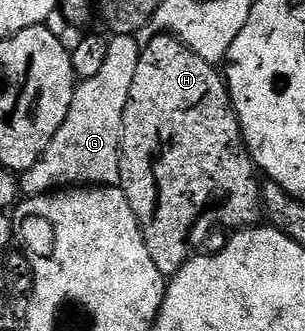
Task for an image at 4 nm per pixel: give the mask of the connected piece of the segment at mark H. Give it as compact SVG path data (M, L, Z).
M155 33L150 37L152 39L148 43L142 44L137 61L137 73L133 73L133 85L129 89L129 97L123 114L123 148L119 154L121 169L119 170L118 186L122 187L129 205L137 217L143 240L149 249L149 257L153 257L153 265L157 265L157 269L163 276L170 277L178 273L183 268L183 264L196 254L195 243L201 242L206 235L213 234L218 227L242 229L256 226L263 215L263 197L261 179L257 174L255 163L251 160L250 153L247 152L247 145L243 141L243 131L239 127L239 118L235 115L235 109L231 106L231 96L227 93L224 76L220 72L218 75L215 72L218 70L212 64L197 57L197 53L193 53L175 36Z

